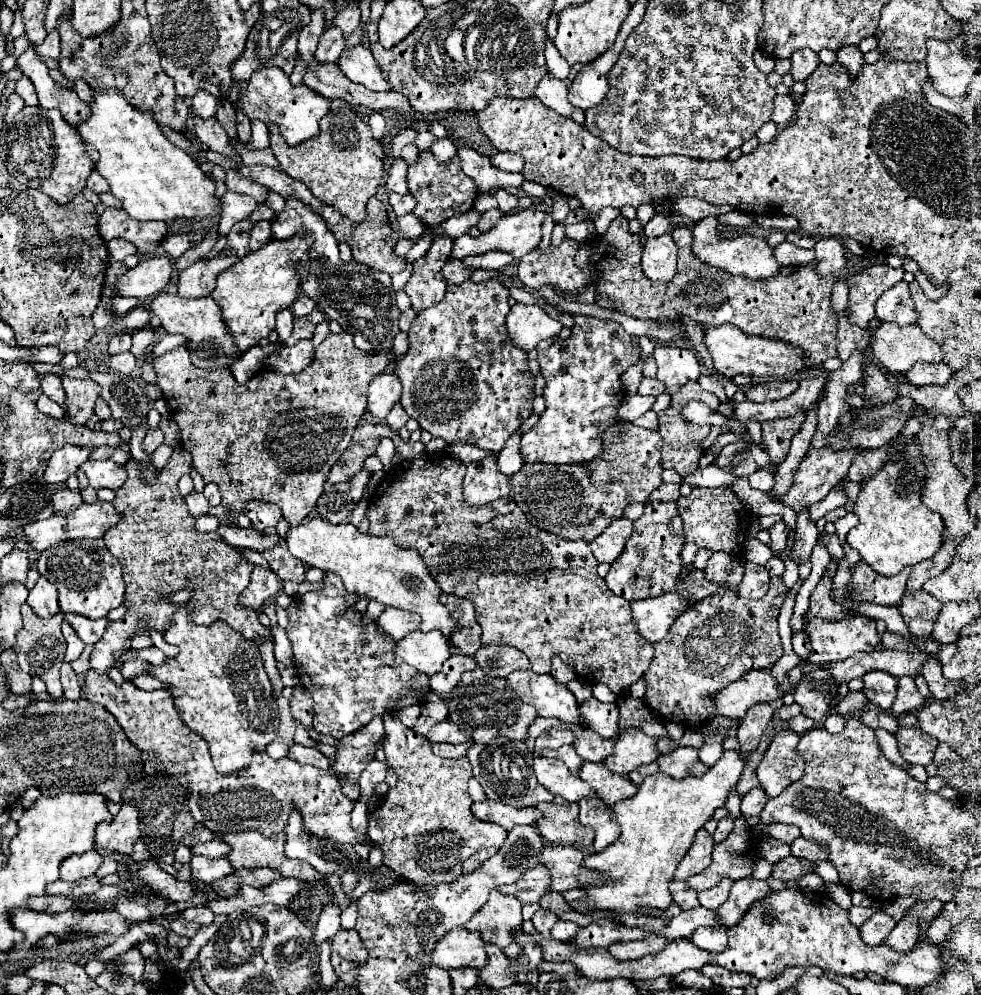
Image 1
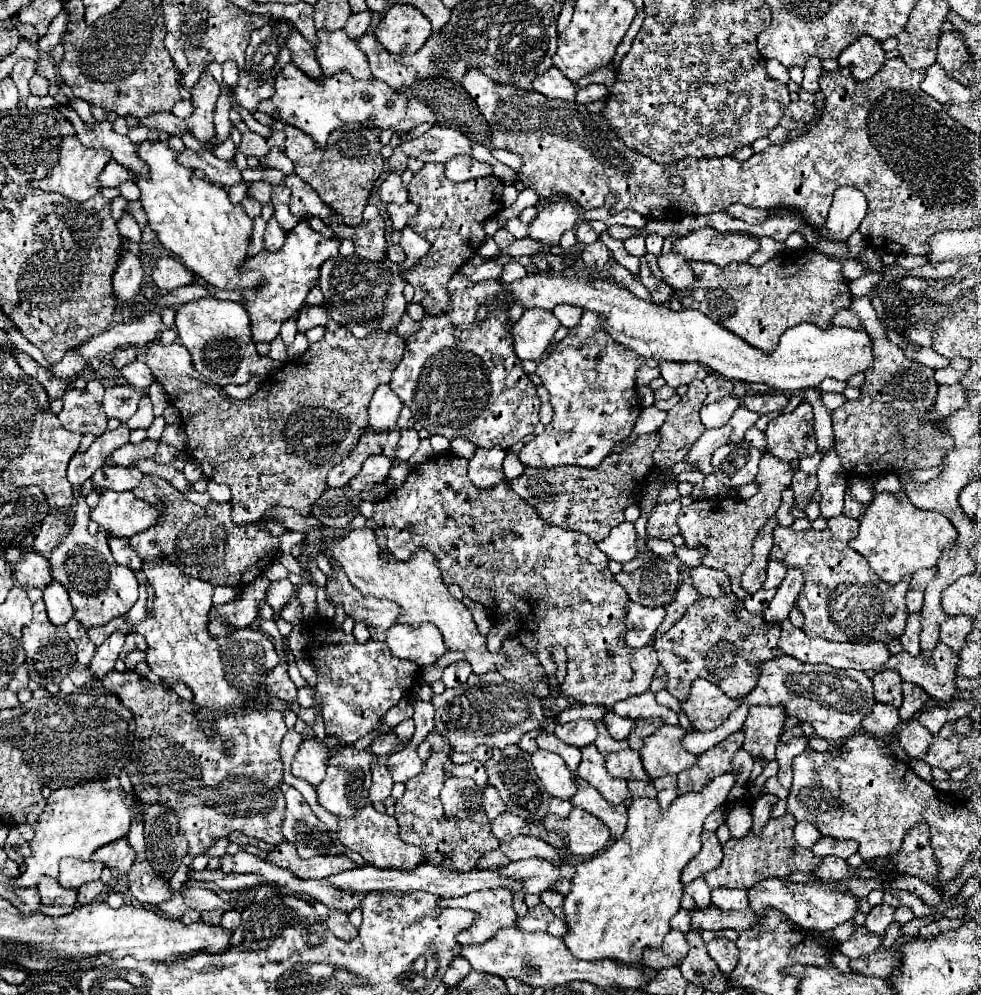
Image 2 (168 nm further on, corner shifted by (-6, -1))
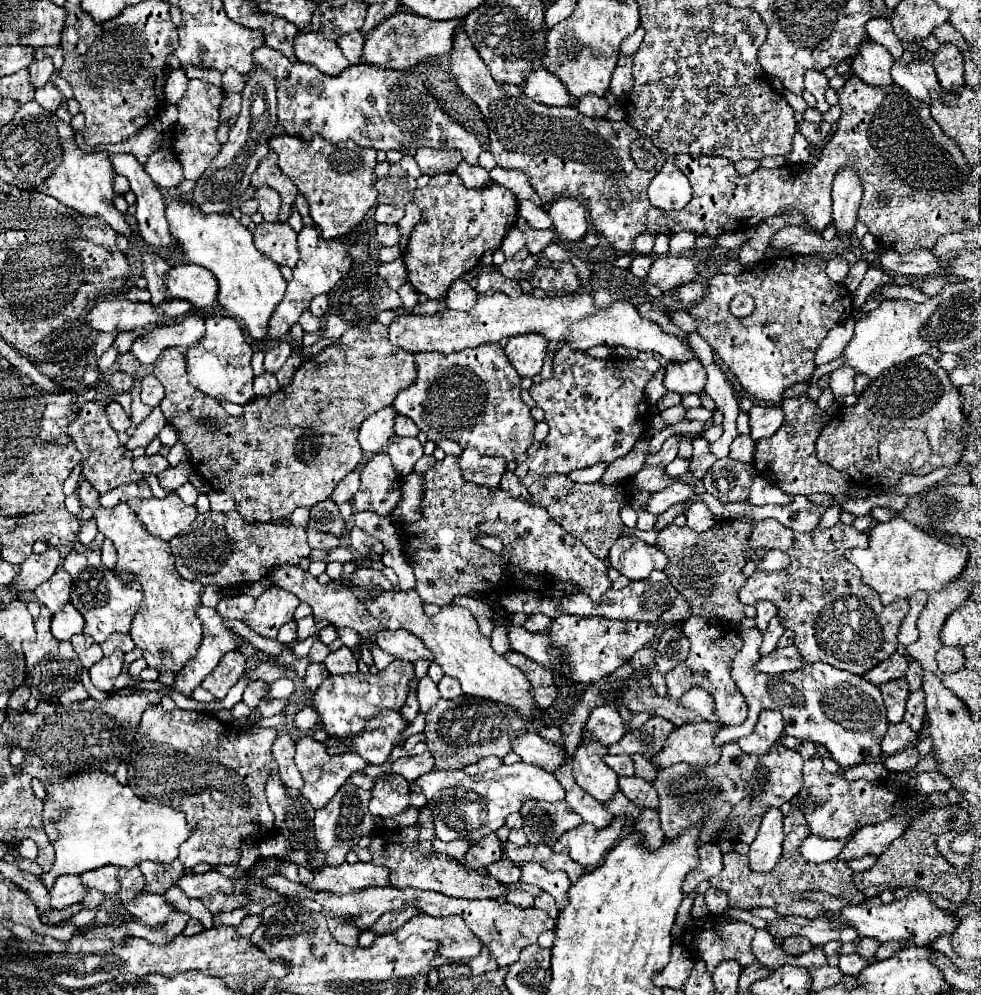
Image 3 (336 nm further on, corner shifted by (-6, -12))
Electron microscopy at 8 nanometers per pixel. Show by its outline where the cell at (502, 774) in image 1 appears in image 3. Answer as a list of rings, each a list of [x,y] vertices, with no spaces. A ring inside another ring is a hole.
[[[529,800],[523,804],[521,814],[525,818],[523,830],[531,844],[553,846],[563,832],[583,822],[581,816],[577,816],[577,812],[573,812],[565,800],[559,802]]]

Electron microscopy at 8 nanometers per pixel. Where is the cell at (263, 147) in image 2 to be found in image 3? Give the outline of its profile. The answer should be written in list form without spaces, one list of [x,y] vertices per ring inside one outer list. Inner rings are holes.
[[[269,152],[269,154],[261,160],[257,172],[251,176],[251,184],[255,184],[255,186],[267,184],[267,186],[271,186],[273,190],[277,190],[277,192],[281,194],[279,222],[287,222],[289,216],[291,216],[291,212],[293,212],[293,208],[295,208],[295,200],[297,200],[299,190],[297,190],[297,186],[293,184],[293,180],[289,180],[289,178],[279,170],[279,166],[277,166],[277,154],[275,154],[275,152]]]

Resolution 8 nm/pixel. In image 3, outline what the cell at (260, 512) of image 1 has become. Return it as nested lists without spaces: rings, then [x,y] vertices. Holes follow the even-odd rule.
[[[307,528],[309,532],[309,546],[311,548],[317,548],[317,550],[333,550],[339,546],[339,538],[329,534],[329,532],[321,532],[321,530],[313,530],[313,528]]]

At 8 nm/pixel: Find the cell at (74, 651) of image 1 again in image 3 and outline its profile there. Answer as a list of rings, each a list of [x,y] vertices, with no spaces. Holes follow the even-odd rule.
[[[77,634],[71,638],[71,644],[73,644],[73,648],[75,648],[75,652],[77,652],[77,656],[85,668],[93,666],[95,662],[99,662],[103,658],[101,646],[91,636]]]

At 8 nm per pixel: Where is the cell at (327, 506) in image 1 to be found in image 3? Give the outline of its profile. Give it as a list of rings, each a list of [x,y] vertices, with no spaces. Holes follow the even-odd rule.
[[[325,500],[319,502],[317,506],[311,508],[311,520],[309,520],[311,528],[317,528],[321,532],[331,532],[335,536],[343,536],[345,534],[345,522],[339,516],[339,508],[333,500]]]

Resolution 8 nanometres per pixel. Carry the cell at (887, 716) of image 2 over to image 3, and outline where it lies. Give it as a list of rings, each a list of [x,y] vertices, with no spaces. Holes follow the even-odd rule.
[[[905,722],[889,724],[889,730],[881,742],[881,748],[883,748],[883,754],[889,756],[905,750],[907,746],[913,746],[915,740],[917,740],[917,734]]]

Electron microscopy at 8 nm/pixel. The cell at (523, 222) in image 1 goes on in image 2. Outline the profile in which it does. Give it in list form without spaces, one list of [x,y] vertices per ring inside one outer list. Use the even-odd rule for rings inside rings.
[[[569,199],[551,201],[529,223],[529,239],[541,241],[547,245],[559,245],[561,235],[575,227],[577,217],[579,217],[579,213]]]

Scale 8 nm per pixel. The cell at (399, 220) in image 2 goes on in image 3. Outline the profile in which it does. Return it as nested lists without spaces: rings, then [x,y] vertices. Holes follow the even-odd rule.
[[[377,224],[375,234],[377,234],[377,242],[381,246],[397,246],[399,244],[399,230],[397,230],[397,226]]]

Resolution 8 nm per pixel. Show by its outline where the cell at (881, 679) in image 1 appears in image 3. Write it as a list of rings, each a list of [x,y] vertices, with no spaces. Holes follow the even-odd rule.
[[[905,678],[889,680],[881,684],[881,692],[887,706],[887,718],[889,722],[901,722],[905,714],[905,702],[909,698],[909,684]]]

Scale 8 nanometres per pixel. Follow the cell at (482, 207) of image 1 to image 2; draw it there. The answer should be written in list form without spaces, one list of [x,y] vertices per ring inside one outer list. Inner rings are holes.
[[[519,217],[505,221],[505,229],[509,229],[509,233],[513,233],[515,239],[523,239],[527,235],[527,225]]]

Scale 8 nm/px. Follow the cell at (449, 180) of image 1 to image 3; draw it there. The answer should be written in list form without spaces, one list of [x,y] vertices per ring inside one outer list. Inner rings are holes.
[[[437,174],[431,178],[431,182],[425,188],[417,188],[415,194],[415,204],[421,210],[421,220],[411,232],[411,238],[403,250],[403,262],[407,266],[407,276],[411,286],[419,294],[427,294],[429,298],[441,298],[447,294],[449,286],[453,280],[461,278],[465,272],[473,270],[487,250],[497,250],[501,246],[503,236],[515,228],[515,222],[519,218],[519,204],[517,196],[509,190],[499,186],[497,182],[491,182],[485,188],[465,188],[461,184],[461,178],[453,174]]]

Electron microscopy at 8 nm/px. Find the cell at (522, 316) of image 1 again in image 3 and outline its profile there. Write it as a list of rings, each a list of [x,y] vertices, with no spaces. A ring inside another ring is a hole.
[[[523,334],[513,336],[505,346],[505,354],[511,366],[517,370],[521,378],[533,378],[541,372],[545,358],[547,342],[539,334]]]

